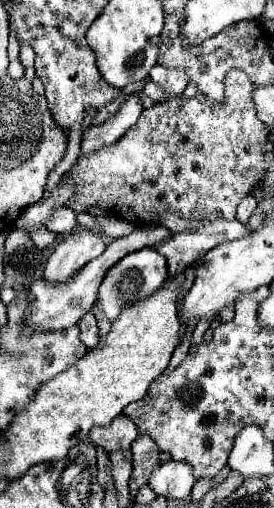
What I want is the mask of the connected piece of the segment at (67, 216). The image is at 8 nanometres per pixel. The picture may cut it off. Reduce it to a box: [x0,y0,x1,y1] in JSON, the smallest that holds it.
[48,208,76,234]

